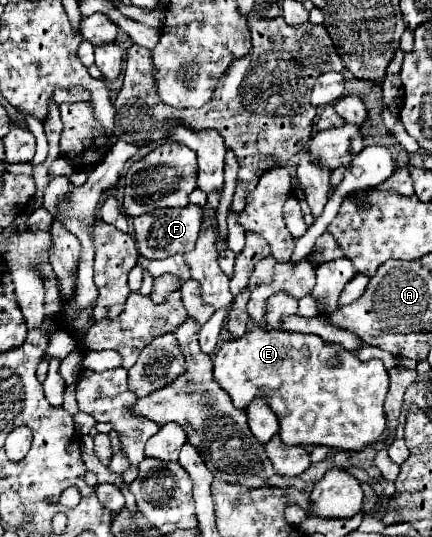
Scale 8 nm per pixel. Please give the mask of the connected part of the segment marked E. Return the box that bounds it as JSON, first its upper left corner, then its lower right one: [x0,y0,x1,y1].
[213,329,389,451]

